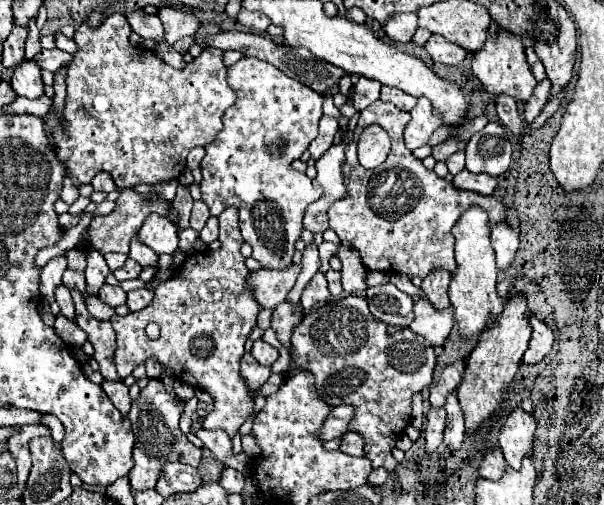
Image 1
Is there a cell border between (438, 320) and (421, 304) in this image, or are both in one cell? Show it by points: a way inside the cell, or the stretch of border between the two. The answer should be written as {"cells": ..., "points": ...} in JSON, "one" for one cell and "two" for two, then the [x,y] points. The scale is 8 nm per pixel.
{"cells":"one","points":[[425,317]]}

